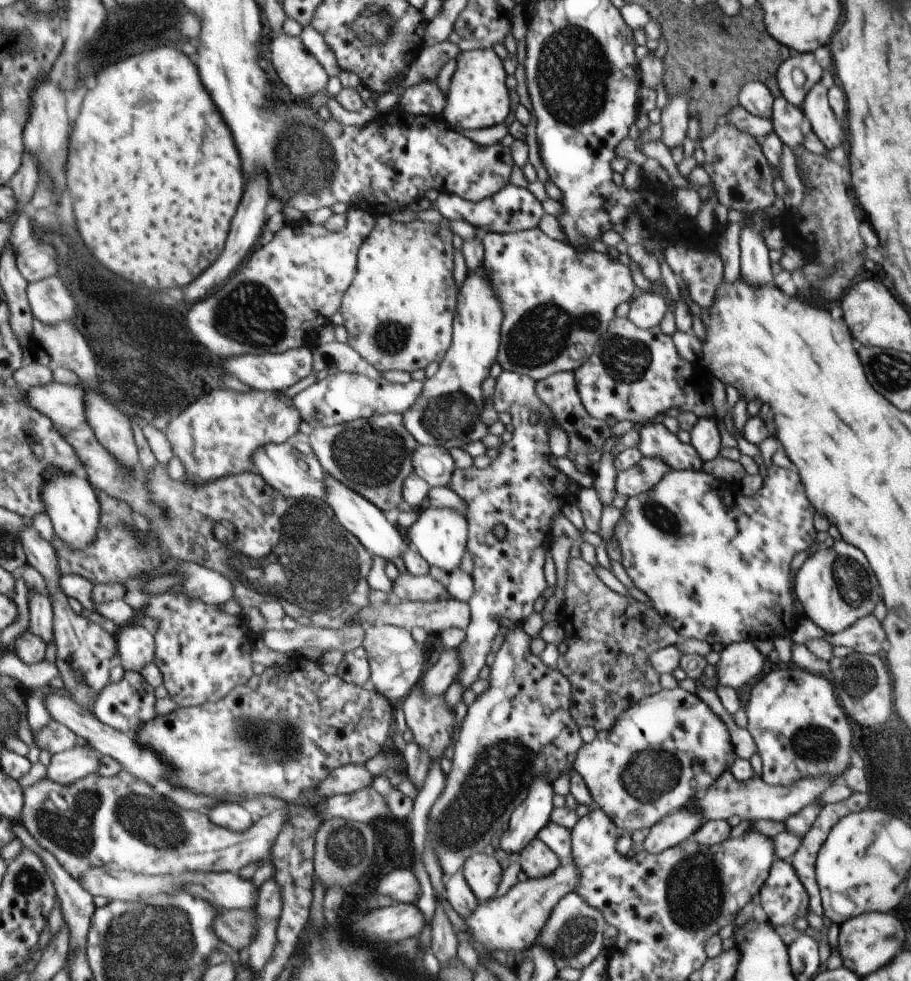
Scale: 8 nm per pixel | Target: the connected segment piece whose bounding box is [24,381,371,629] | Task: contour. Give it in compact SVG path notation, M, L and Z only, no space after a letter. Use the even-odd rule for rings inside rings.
M53 381L43 386L31 387L25 393L24 401L54 422L55 428L73 446L84 467L83 474L89 474L87 478L91 484L119 500L127 500L135 508L135 512L139 512L159 534L172 556L181 561L200 564L230 579L234 587L233 599L238 601L244 610L277 599L283 604L286 614L291 616L298 626L305 624L328 629L346 629L354 624L358 611L369 605L367 594L370 588L365 576L371 570L371 556L356 536L340 523L334 508L331 508L325 499L296 499L285 496L253 471L196 485L186 479L173 480L169 476L167 465L159 462L151 472L141 466L139 470L127 470L107 447L99 442L94 428L91 428L86 415L85 391L81 390L79 385ZM215 521L229 521L235 525L236 539L232 543L225 544L215 536Z

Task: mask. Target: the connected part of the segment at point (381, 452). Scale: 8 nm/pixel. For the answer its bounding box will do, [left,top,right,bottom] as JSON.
[309,413,419,510]

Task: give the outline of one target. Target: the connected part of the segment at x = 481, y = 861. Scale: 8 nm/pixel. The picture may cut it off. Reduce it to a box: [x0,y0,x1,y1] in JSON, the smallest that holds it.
[461,852,503,902]

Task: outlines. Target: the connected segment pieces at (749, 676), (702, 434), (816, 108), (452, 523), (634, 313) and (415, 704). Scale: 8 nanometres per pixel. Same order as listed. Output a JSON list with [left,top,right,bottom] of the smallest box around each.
[[715,642,763,689],[688,417,719,461],[799,82,843,151],[406,505,469,573],[626,291,667,329],[402,688,455,759]]

